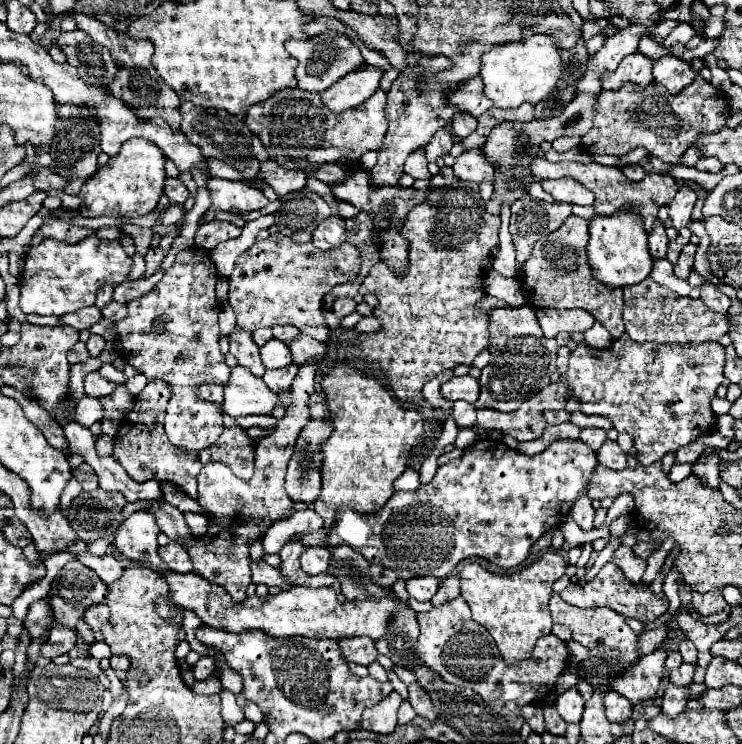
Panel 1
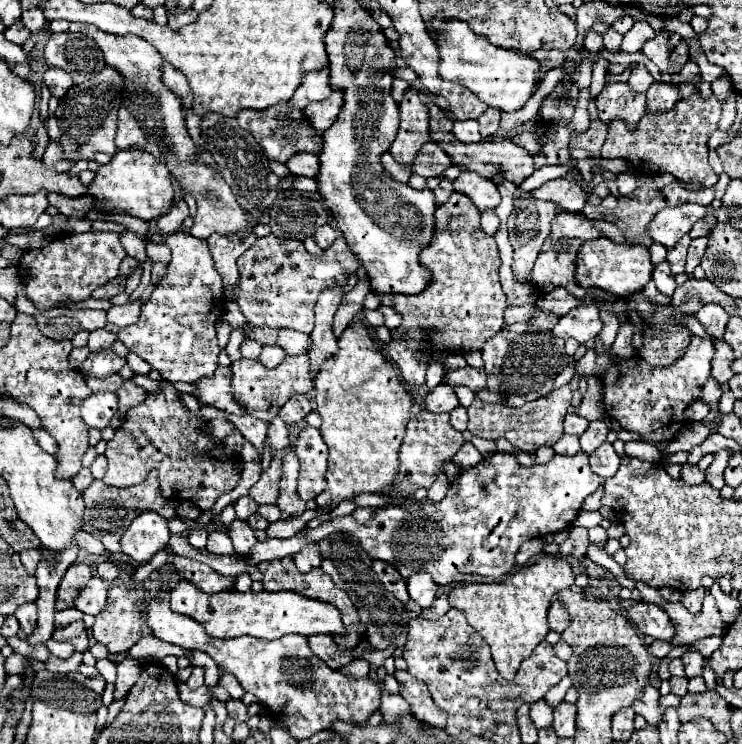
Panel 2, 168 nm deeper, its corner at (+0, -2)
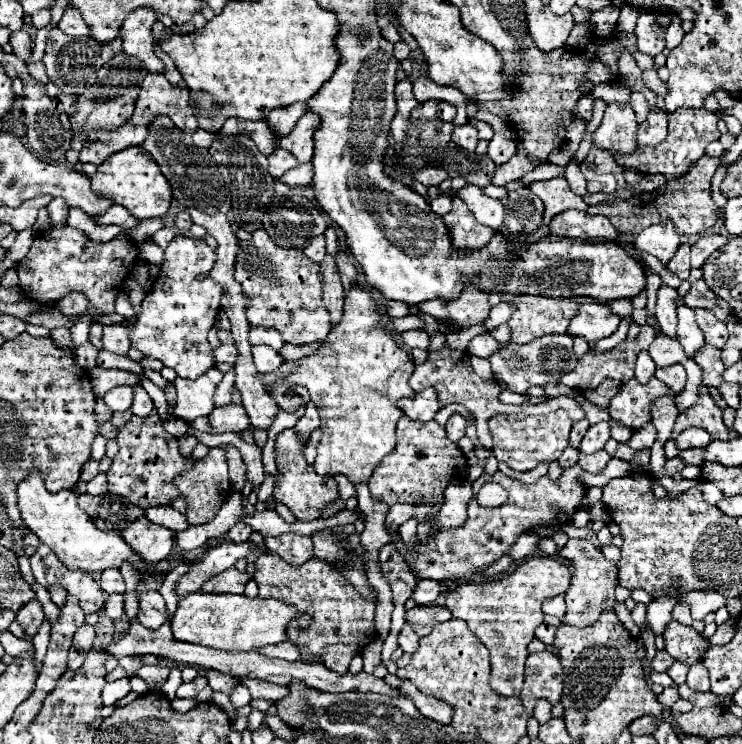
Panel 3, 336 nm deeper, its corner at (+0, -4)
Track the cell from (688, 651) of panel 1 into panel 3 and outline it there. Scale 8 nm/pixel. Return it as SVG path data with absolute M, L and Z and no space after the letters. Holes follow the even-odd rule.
M702 662L690 666L690 672L688 672L688 680L686 680L686 684L688 684L692 690L698 690L698 692L708 692L708 690L710 690L708 670L704 668Z

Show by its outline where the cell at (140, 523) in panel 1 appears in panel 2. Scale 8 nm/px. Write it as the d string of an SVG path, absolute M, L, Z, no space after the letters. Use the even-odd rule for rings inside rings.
M144 512L134 518L130 528L124 532L120 546L126 556L136 562L148 562L160 548L168 544L170 530L166 520L156 512Z

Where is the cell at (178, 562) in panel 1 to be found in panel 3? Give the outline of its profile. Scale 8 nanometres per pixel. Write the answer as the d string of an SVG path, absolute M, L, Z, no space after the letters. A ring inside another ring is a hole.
M228 568L218 576L210 578L202 590L210 594L244 594L244 586L250 580L248 572L238 572L236 568Z

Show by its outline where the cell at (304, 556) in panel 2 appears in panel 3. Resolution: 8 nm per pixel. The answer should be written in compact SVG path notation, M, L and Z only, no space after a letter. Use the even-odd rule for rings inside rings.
M280 534L274 538L266 538L266 548L270 552L276 552L290 564L304 564L314 556L312 538L300 534Z

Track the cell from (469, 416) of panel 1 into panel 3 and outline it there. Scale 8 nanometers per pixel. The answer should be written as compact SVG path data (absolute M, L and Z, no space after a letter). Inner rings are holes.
M452 414L444 428L446 428L446 436L448 436L452 442L458 442L458 440L466 434L466 420L464 420L460 414Z

